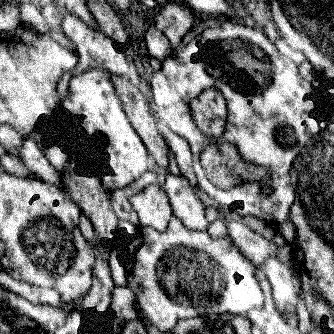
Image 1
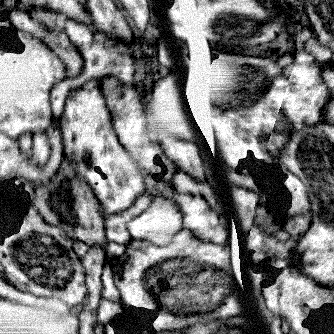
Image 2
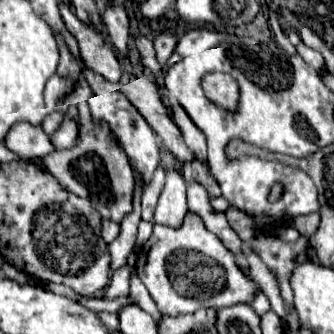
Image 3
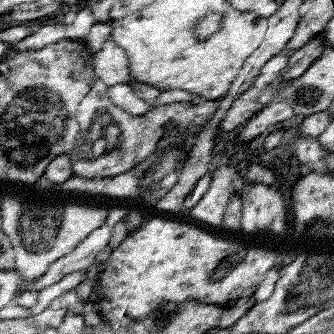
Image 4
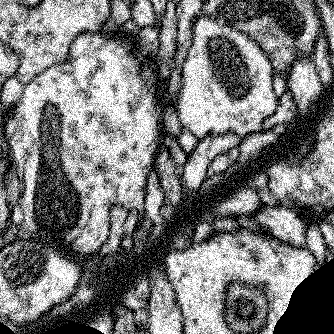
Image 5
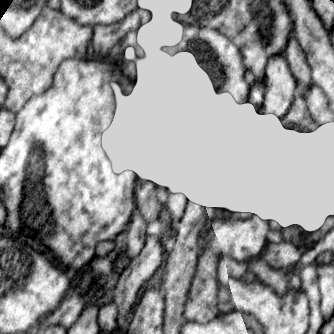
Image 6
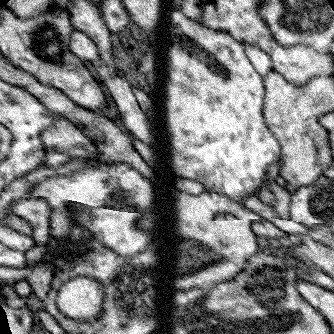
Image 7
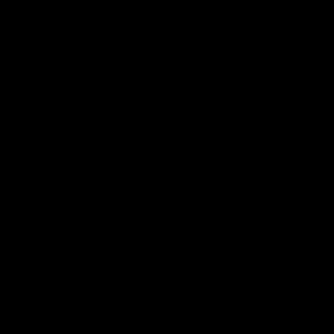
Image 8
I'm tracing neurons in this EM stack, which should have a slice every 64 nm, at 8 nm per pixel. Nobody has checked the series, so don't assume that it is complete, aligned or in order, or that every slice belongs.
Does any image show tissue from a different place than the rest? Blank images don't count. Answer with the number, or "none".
none

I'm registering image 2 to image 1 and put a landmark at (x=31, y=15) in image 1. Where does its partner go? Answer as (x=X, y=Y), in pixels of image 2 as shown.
(x=27, y=32)

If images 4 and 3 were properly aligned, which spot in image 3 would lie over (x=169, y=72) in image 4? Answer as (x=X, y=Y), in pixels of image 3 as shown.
(x=22, y=99)

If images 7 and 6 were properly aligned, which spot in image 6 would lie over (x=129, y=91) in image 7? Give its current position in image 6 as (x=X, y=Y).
(x=128, y=269)

